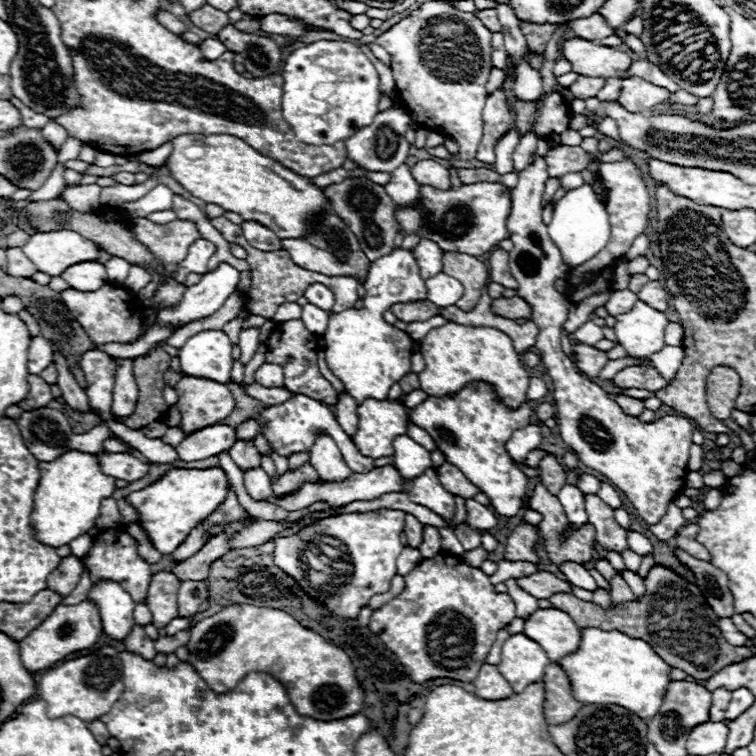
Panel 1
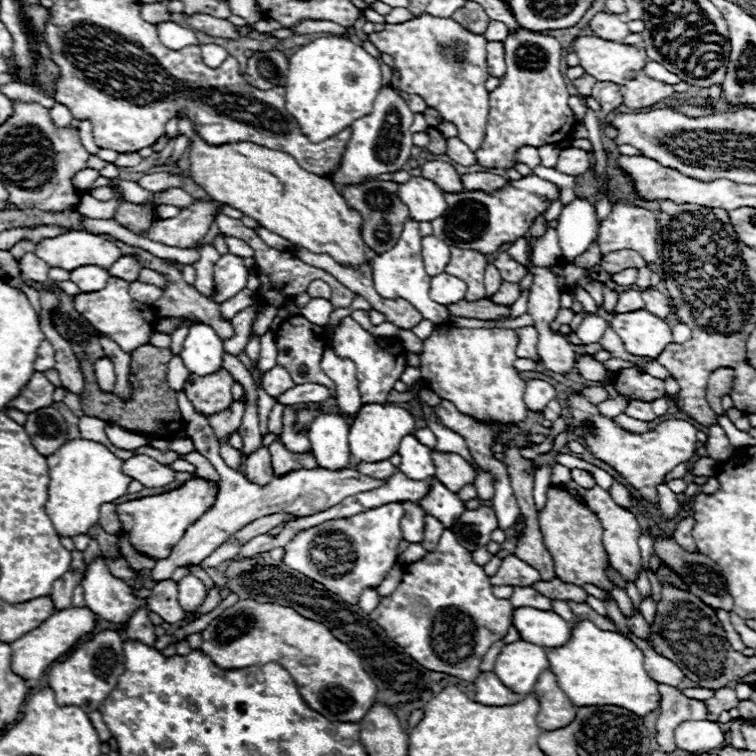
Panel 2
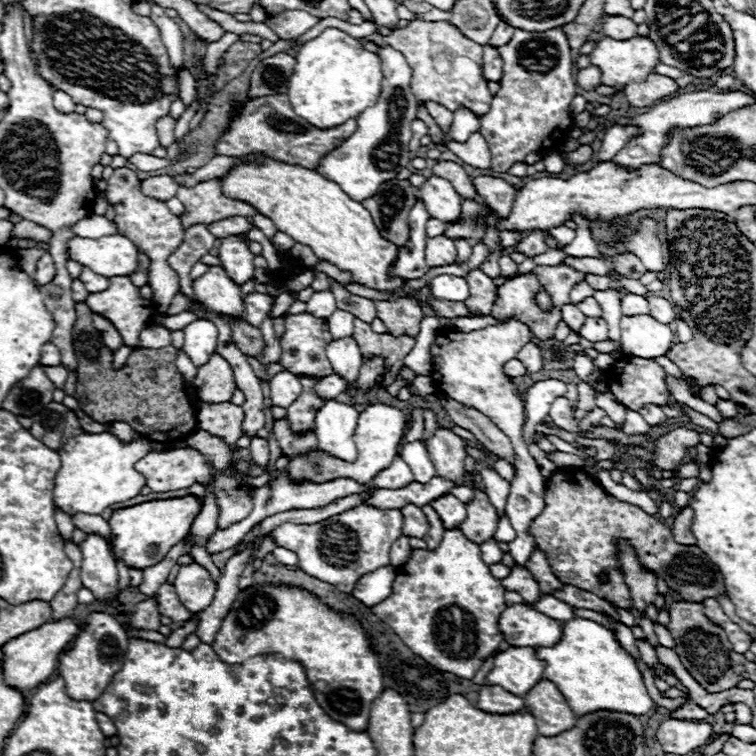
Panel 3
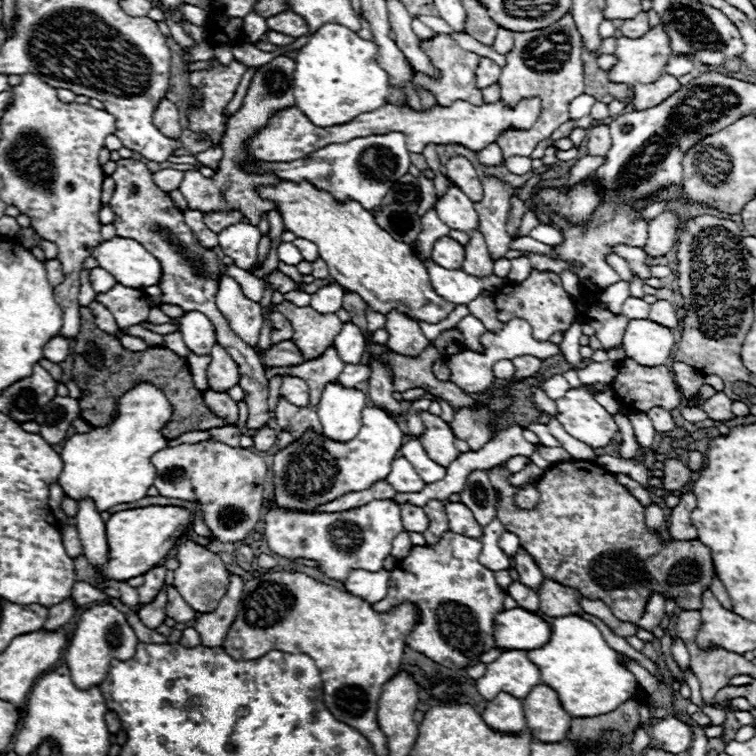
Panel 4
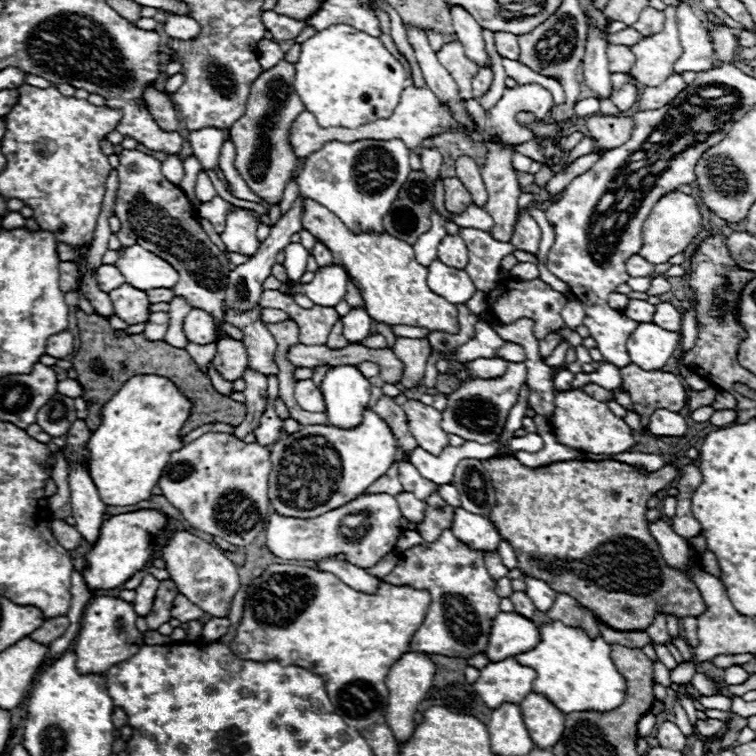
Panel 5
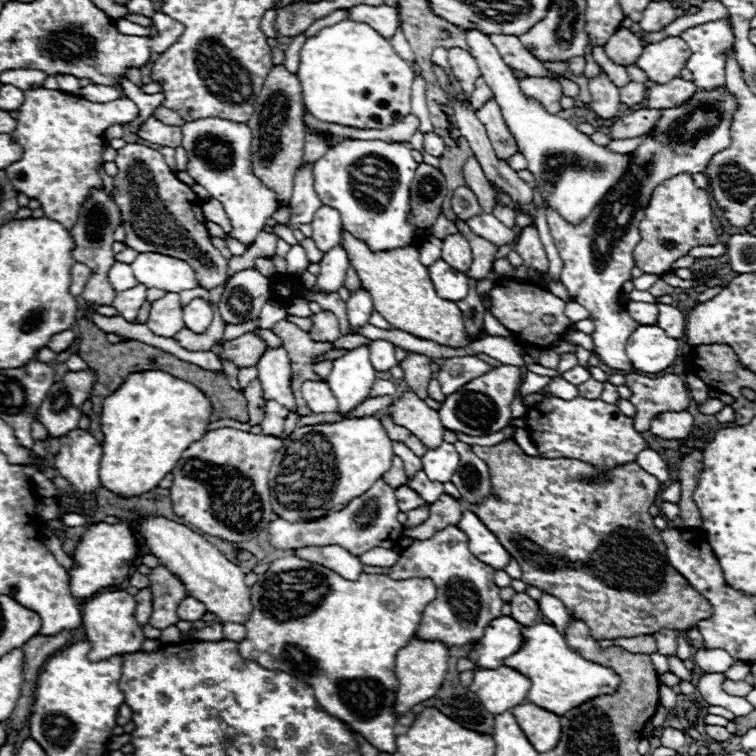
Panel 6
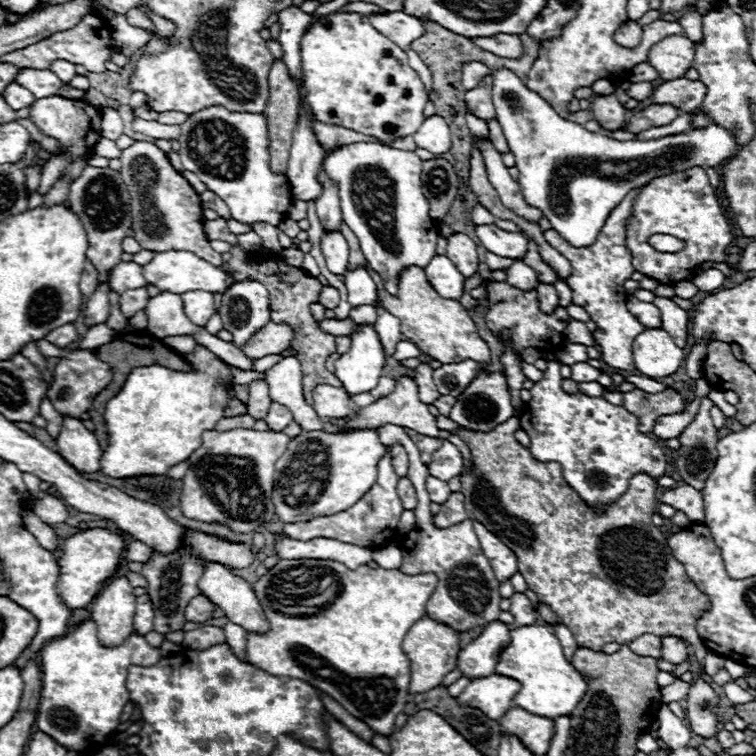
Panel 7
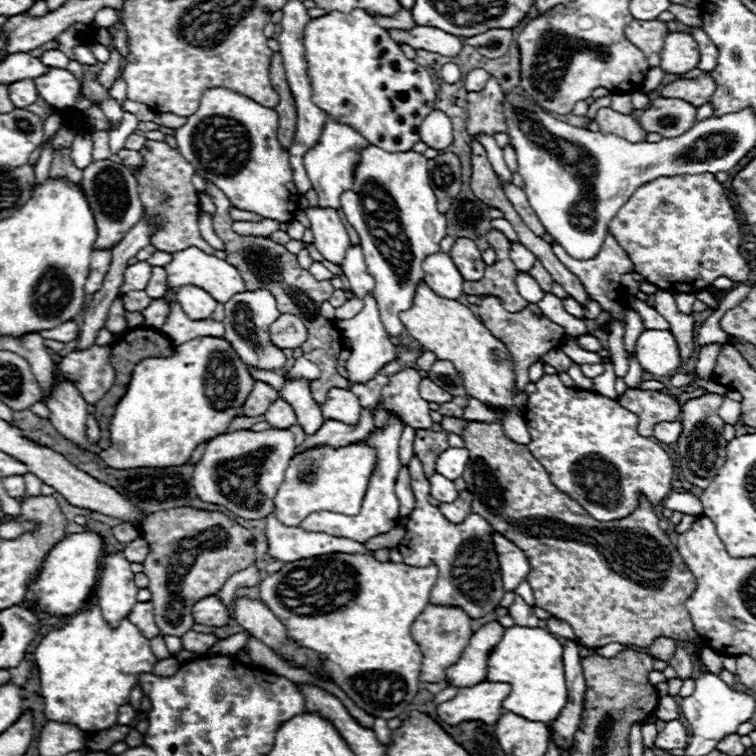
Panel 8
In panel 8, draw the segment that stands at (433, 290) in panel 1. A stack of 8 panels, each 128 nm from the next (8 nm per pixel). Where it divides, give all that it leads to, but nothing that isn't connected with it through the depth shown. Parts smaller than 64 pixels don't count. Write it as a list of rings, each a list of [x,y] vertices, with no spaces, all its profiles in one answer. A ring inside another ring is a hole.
[[[436,252],[432,256],[428,256],[422,262],[424,268],[424,282],[438,294],[444,298],[454,298],[458,300],[462,296],[462,284],[464,278],[458,272],[456,264],[452,262],[450,254],[446,252]]]

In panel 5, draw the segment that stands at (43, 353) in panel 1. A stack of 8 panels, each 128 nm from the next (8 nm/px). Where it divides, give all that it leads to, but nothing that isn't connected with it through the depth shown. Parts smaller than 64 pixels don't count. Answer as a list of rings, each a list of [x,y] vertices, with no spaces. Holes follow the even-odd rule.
[[[66,330],[58,332],[56,336],[52,336],[48,340],[48,354],[54,356],[54,358],[64,358],[74,350],[72,342],[74,342],[74,338],[72,338],[70,332],[66,332]]]

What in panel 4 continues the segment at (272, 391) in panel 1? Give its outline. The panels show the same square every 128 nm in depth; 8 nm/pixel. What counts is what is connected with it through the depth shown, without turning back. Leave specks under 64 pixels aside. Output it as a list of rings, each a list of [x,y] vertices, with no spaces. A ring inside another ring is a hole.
[[[346,364],[344,370],[342,370],[342,374],[338,376],[338,380],[340,380],[340,384],[352,384],[352,386],[356,386],[358,382],[368,380],[368,376],[370,376],[368,364]]]

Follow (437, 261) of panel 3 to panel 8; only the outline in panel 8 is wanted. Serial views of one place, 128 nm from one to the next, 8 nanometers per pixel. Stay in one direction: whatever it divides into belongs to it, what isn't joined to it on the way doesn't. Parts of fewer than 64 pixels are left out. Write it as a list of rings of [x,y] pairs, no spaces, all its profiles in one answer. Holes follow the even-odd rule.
[[[456,238],[448,254],[452,256],[452,262],[460,268],[460,274],[464,276],[464,280],[476,282],[484,276],[486,264],[482,260],[482,252],[470,238]]]

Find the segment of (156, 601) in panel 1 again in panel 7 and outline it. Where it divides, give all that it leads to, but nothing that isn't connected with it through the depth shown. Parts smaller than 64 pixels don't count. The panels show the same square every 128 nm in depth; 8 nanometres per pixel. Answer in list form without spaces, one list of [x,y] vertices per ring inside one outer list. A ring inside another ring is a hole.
[[[196,596],[196,600],[188,602],[186,608],[186,620],[188,622],[206,622],[212,618],[216,606],[206,596]]]

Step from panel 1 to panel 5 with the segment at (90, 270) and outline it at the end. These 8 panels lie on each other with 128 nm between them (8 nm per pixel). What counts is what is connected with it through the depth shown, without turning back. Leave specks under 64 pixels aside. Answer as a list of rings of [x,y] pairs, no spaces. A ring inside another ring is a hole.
[[[112,264],[98,268],[98,280],[100,280],[100,288],[104,288],[104,292],[116,290],[116,288],[120,288],[126,282],[122,272],[116,266],[112,266]]]

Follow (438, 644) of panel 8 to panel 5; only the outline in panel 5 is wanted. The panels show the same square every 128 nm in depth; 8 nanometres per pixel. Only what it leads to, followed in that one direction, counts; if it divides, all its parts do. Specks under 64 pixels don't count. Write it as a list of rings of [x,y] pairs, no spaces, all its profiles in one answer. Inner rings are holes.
[[[406,652],[404,656],[400,656],[400,660],[396,660],[392,672],[388,674],[390,698],[388,698],[386,720],[388,720],[388,726],[392,728],[398,742],[406,742],[414,734],[416,724],[412,720],[412,714],[416,712],[418,704],[426,698],[428,690],[432,688],[434,674],[436,674],[436,664],[422,652]]]

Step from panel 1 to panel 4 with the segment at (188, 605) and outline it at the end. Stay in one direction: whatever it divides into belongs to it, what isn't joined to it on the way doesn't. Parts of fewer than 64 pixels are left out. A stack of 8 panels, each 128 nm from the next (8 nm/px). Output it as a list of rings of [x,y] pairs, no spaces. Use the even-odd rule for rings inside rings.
[[[182,540],[176,550],[178,568],[174,570],[174,588],[182,594],[182,598],[196,608],[198,612],[212,612],[220,604],[228,588],[228,568],[220,560],[220,556],[206,546],[200,546],[192,540]]]

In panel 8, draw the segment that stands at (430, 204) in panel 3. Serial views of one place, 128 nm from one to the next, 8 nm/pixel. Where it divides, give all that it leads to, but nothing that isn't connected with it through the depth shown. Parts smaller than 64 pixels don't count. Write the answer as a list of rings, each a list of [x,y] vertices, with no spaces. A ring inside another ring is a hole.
[[[512,242],[510,256],[512,256],[512,262],[518,272],[530,272],[536,262],[536,256],[532,256],[532,252],[528,252],[522,244],[516,244],[516,242]]]

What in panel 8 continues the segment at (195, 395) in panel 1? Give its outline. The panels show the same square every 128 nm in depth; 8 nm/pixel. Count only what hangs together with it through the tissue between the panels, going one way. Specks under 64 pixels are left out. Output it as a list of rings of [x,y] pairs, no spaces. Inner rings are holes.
[[[282,314],[270,328],[272,342],[280,344],[280,348],[298,348],[306,338],[306,326],[298,316]]]

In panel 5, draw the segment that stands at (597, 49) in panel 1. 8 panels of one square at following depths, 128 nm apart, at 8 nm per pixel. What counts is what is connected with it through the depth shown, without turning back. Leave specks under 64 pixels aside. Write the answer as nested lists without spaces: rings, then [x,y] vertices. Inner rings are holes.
[[[667,6],[664,14],[668,16],[668,20],[666,20],[664,30],[658,32],[658,34],[652,34],[652,36],[644,38],[640,44],[632,46],[636,62],[634,62],[634,66],[632,66],[632,70],[628,74],[642,86],[646,86],[646,84],[662,84],[668,76],[674,74],[674,64],[682,56],[682,44],[680,44],[680,38],[678,38],[678,28],[676,28],[676,18],[674,18],[675,12],[675,6]]]

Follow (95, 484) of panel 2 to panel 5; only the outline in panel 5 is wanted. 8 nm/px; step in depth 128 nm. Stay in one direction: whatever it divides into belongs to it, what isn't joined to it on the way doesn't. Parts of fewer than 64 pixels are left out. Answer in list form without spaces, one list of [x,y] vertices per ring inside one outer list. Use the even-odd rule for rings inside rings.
[[[138,374],[132,376],[104,406],[100,412],[100,426],[90,436],[88,450],[90,450],[90,476],[108,506],[130,506],[140,500],[146,500],[152,496],[152,488],[158,484],[164,466],[168,464],[168,458],[174,450],[180,450],[182,436],[180,430],[184,422],[188,420],[192,410],[192,402],[188,396],[184,396],[172,380],[158,376],[158,374]]]

